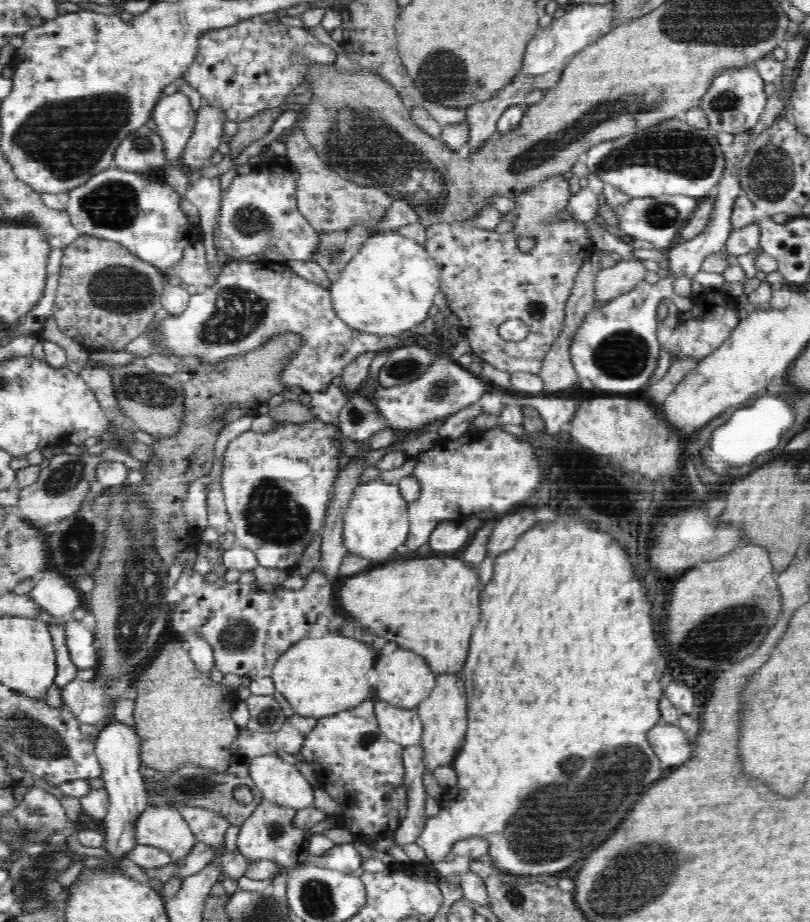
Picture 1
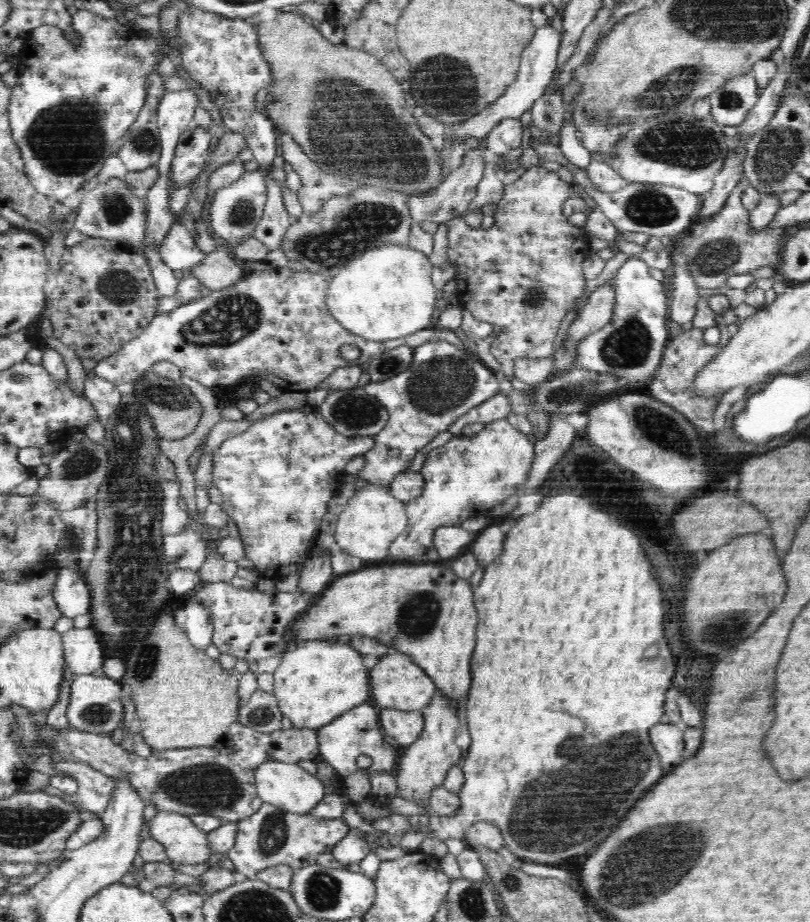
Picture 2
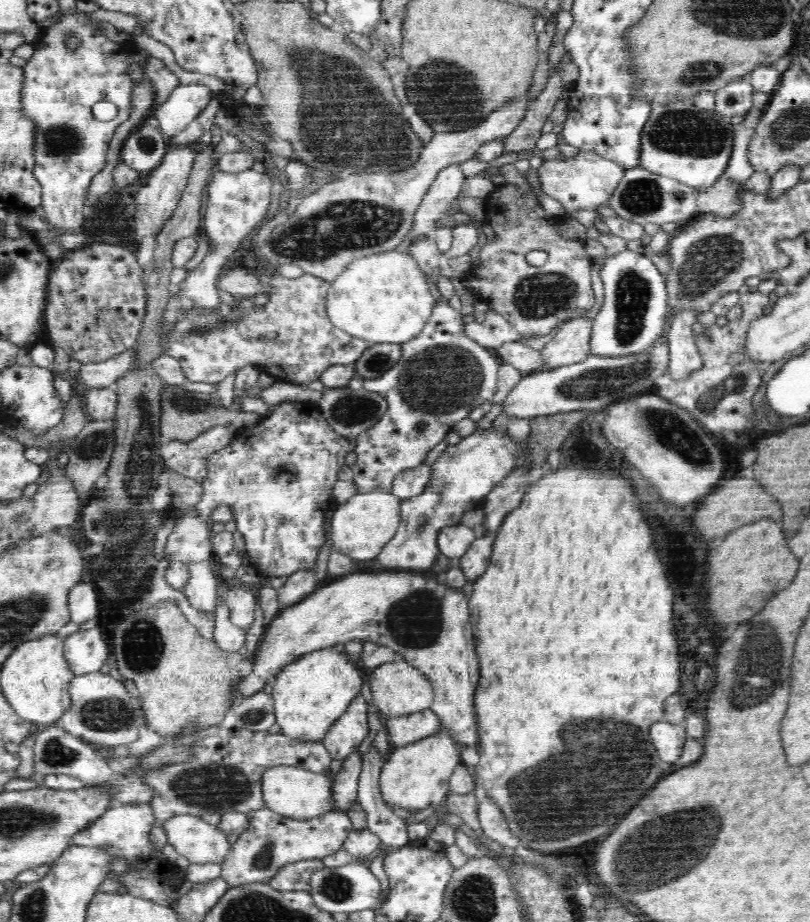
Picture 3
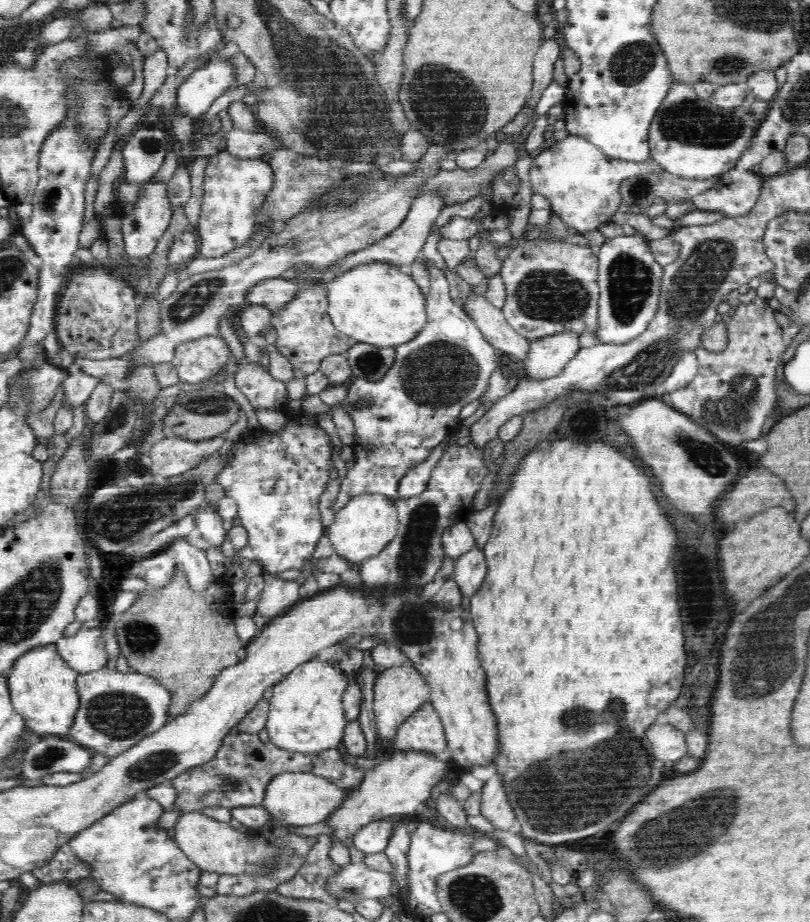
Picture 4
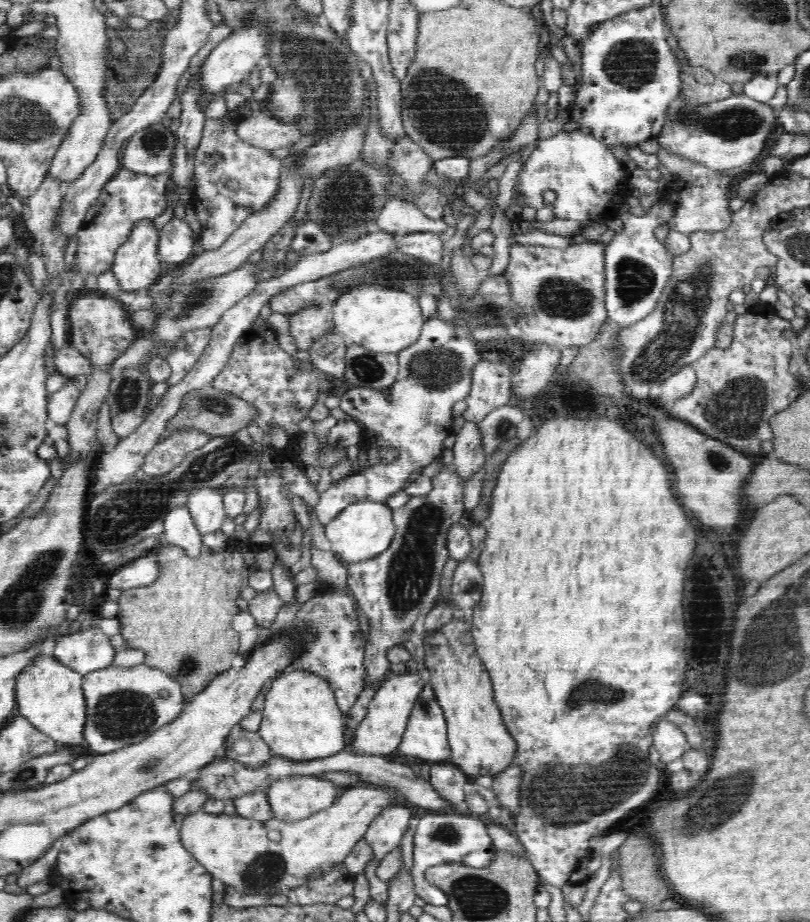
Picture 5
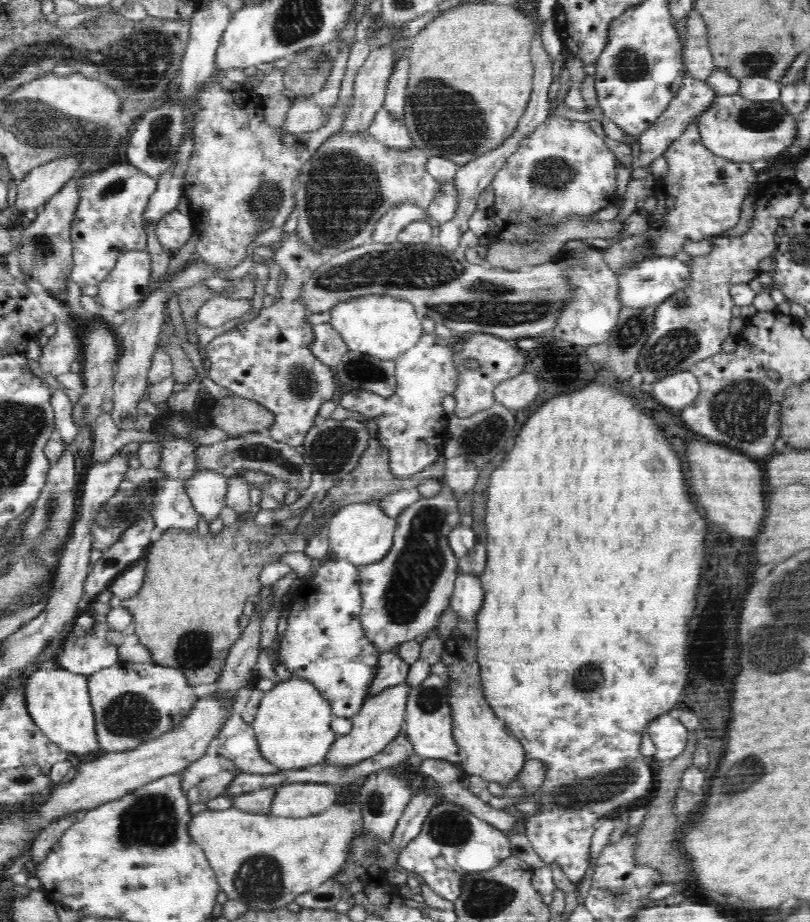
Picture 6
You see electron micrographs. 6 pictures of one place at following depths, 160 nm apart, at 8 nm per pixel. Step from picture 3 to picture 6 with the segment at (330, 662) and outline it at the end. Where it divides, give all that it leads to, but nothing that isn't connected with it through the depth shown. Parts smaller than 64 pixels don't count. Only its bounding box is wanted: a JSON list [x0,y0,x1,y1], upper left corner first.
[251,677,338,770]

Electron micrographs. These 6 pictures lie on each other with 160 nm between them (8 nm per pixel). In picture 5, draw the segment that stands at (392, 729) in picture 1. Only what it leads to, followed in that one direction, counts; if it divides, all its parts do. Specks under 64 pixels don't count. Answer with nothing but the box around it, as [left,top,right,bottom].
[398,669,451,764]

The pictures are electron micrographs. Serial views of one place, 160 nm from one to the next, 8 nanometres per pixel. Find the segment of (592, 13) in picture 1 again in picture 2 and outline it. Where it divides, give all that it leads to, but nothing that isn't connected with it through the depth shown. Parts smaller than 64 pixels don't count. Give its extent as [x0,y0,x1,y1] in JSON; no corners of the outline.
[444,24,563,142]

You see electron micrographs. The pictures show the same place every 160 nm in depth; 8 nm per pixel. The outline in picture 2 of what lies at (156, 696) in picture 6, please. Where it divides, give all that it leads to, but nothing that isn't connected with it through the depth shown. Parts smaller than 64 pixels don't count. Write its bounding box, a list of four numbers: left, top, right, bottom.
[66,675,126,734]

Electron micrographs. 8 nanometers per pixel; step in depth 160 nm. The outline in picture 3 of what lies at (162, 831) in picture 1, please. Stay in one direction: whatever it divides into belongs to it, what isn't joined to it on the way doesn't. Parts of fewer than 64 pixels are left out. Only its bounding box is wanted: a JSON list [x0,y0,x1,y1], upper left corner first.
[161,815,232,864]

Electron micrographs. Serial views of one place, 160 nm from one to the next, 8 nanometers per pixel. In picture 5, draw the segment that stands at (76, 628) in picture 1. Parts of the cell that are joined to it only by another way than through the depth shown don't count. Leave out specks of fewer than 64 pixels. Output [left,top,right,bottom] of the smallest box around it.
[53,625,117,674]

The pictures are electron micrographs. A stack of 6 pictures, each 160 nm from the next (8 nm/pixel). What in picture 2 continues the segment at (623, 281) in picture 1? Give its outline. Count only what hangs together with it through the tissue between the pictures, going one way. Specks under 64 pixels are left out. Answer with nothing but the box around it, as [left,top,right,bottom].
[566,282,615,360]

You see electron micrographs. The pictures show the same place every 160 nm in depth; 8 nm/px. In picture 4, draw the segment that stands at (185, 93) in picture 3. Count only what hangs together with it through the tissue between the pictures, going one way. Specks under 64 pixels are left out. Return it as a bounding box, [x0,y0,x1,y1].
[176,60,234,119]

